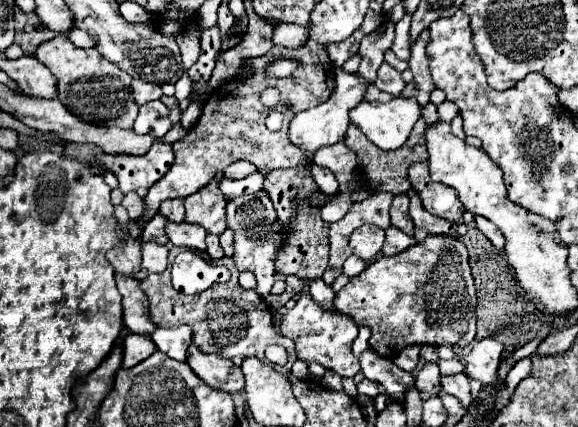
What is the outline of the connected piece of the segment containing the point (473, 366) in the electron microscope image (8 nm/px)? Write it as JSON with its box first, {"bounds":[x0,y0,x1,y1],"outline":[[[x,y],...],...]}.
{"bounds":[464,337,504,385],"outline":[[[486,337],[472,345],[472,349],[464,355],[466,369],[464,373],[482,385],[496,383],[496,371],[500,365],[500,355],[504,347],[496,337]]]}

